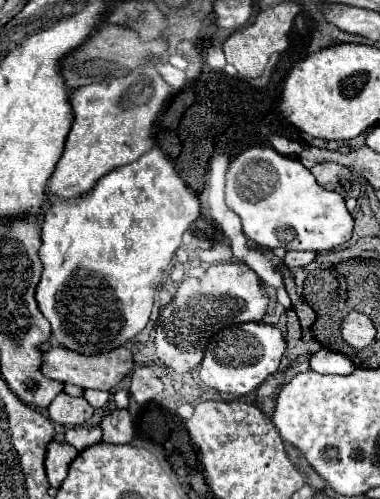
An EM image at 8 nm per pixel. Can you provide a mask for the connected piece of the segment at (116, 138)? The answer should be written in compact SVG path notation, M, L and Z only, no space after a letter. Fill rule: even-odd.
M154 64L142 68L142 72L130 72L122 80L90 84L74 90L74 124L66 138L62 158L46 184L46 196L56 196L62 200L80 198L90 192L94 184L110 170L130 164L148 152L156 144L152 138L152 124L168 102L170 94L172 86L160 78Z

